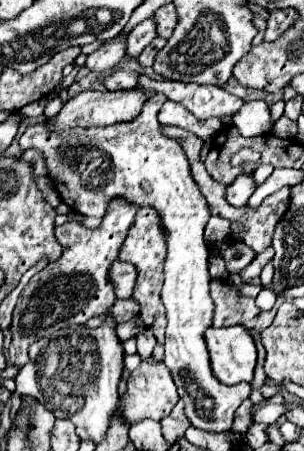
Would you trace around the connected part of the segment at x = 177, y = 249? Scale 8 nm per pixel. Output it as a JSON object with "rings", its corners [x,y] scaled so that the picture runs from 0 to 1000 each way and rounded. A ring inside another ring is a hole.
{"rings":[[[507,208],[493,222],[474,226],[474,239],[447,266],[428,271],[395,271],[368,279],[296,279],[296,284],[230,284],[211,293],[158,293],[145,275],[112,275],[99,279],[72,302],[66,302],[66,333],[132,333],[151,355],[151,381],[164,404],[178,408],[184,426],[197,439],[257,475],[276,479],[309,479],[336,483],[349,470],[349,452],[375,435],[401,435],[441,452],[461,457],[507,457],[526,479],[533,479],[533,501],[553,523],[553,568],[546,568],[546,625],[533,639],[533,670],[546,678],[546,701],[553,701],[553,723],[546,723],[546,754],[539,754],[539,807],[566,825],[566,838],[586,856],[592,882],[612,891],[612,922],[618,931],[671,953],[697,958],[743,958],[763,949],[763,927],[770,909],[822,878],[822,851],[776,851],[776,856],[743,856],[724,851],[704,834],[691,812],[691,794],[671,754],[671,727],[684,718],[697,723],[697,696],[704,696],[704,670],[684,652],[691,643],[691,608],[684,608],[684,545],[671,532],[671,501],[691,483],[684,448],[671,443],[658,417],[645,417],[645,399],[632,399],[625,364],[618,350],[599,333],[599,324],[579,310],[546,306],[526,293],[520,275],[520,244],[539,231],[546,213],[539,208]],[[276,328],[289,333],[296,350],[276,350]],[[493,408],[493,426],[474,417]]]}

